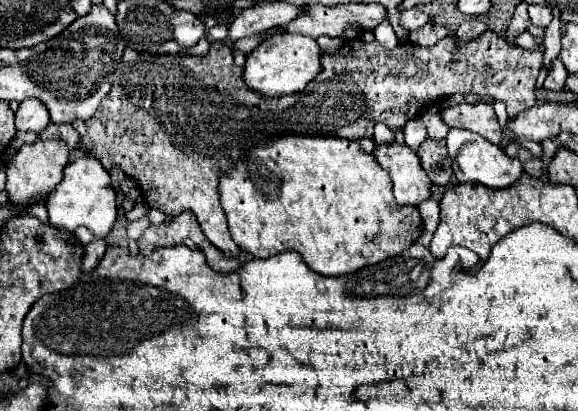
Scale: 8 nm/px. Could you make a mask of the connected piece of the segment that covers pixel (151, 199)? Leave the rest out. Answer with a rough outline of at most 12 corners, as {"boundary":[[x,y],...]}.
{"boundary":[[491,30],[347,40],[305,90],[127,48],[81,152],[227,258],[219,180],[245,146],[371,138],[457,92],[535,106],[543,60]]}

